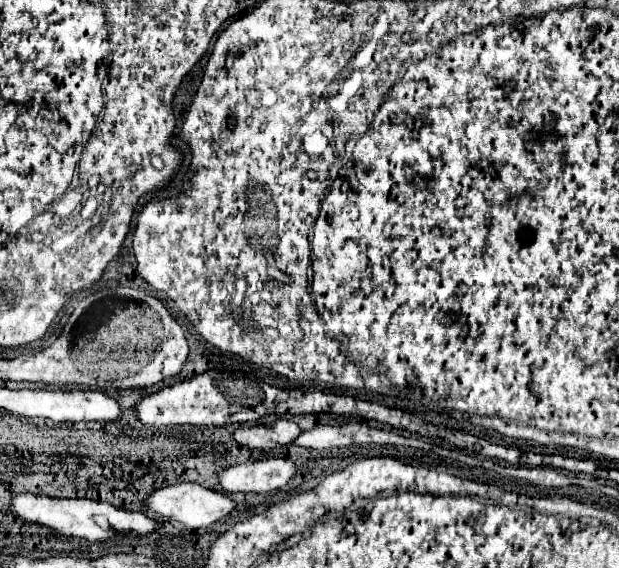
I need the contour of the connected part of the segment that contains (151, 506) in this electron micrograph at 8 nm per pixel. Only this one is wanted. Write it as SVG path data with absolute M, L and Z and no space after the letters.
M175 483L175 485L167 485L167 487L161 487L161 489L155 489L153 493L149 493L143 501L143 507L165 519L175 519L175 521L187 525L189 529L199 529L199 527L205 529L211 523L229 515L233 511L235 503L231 497L211 491L211 489L205 489L197 483Z

